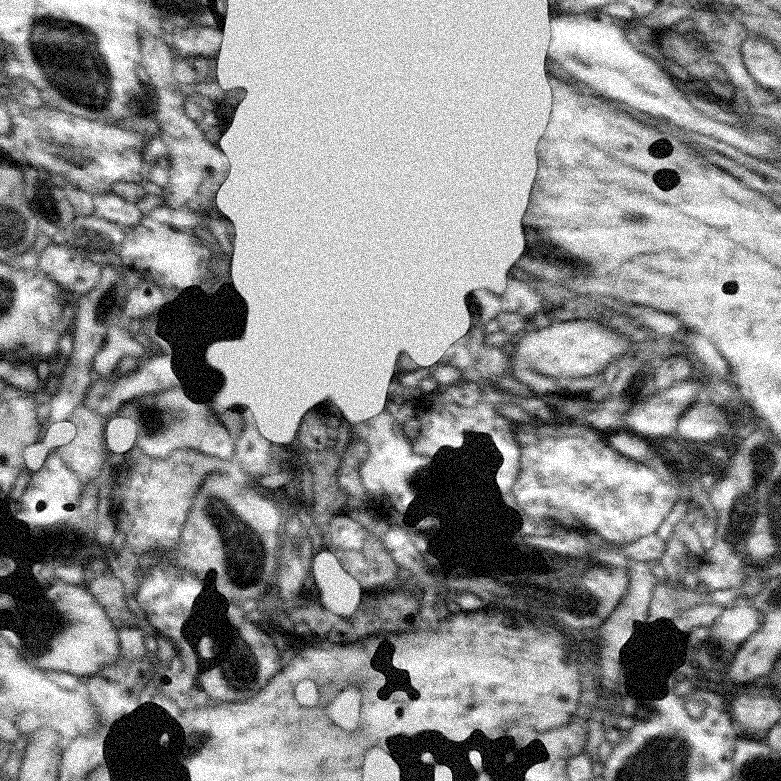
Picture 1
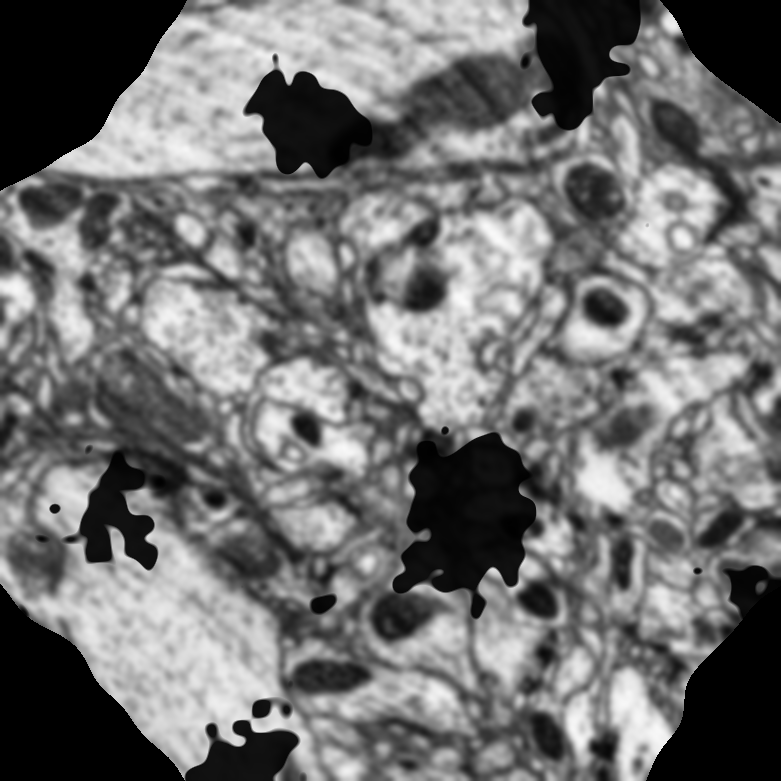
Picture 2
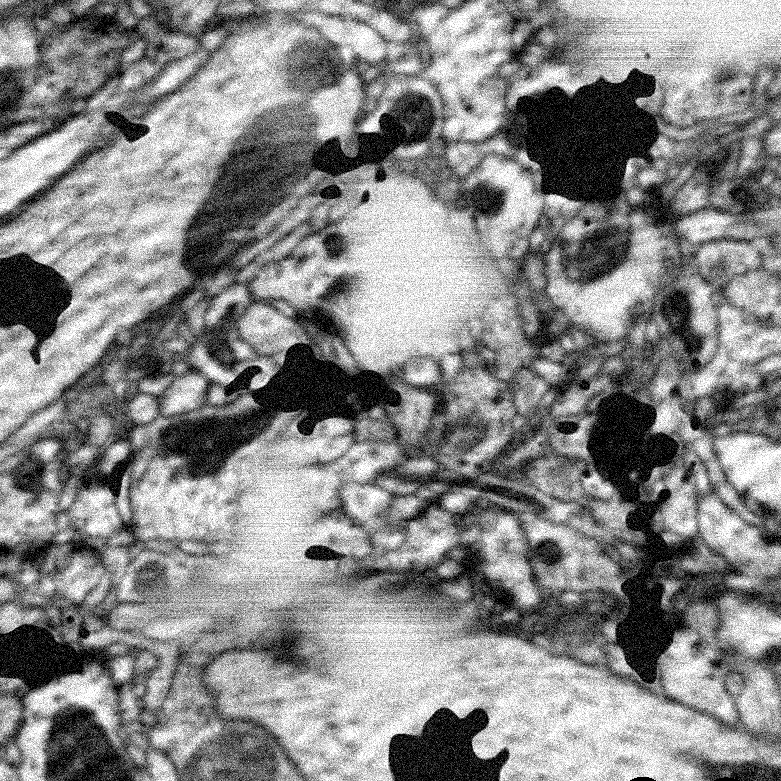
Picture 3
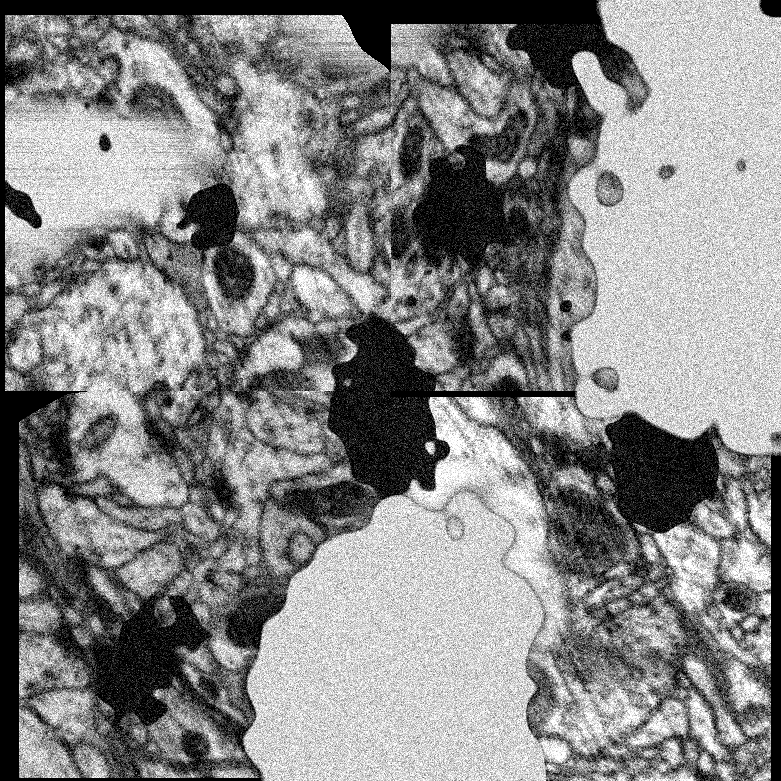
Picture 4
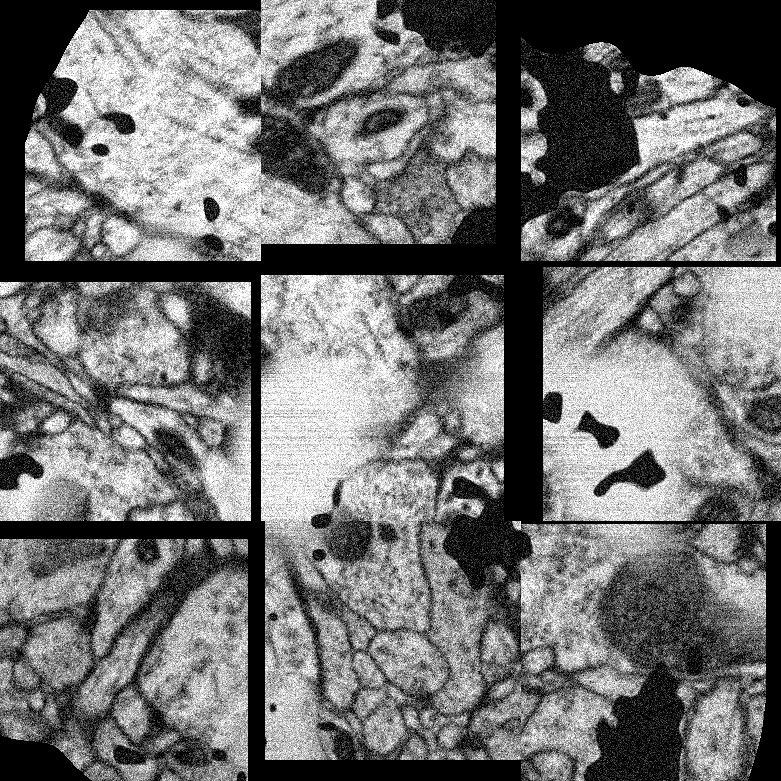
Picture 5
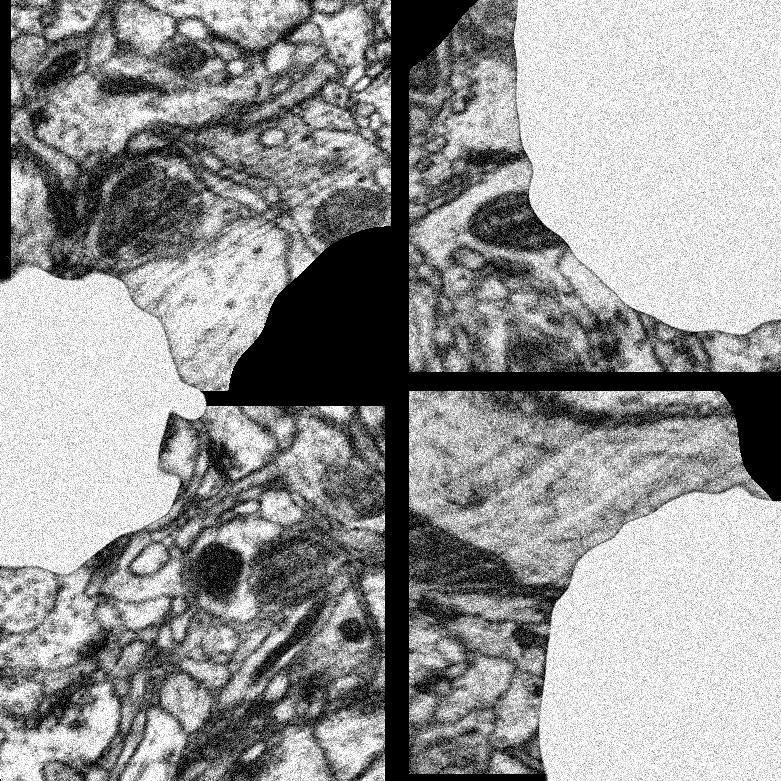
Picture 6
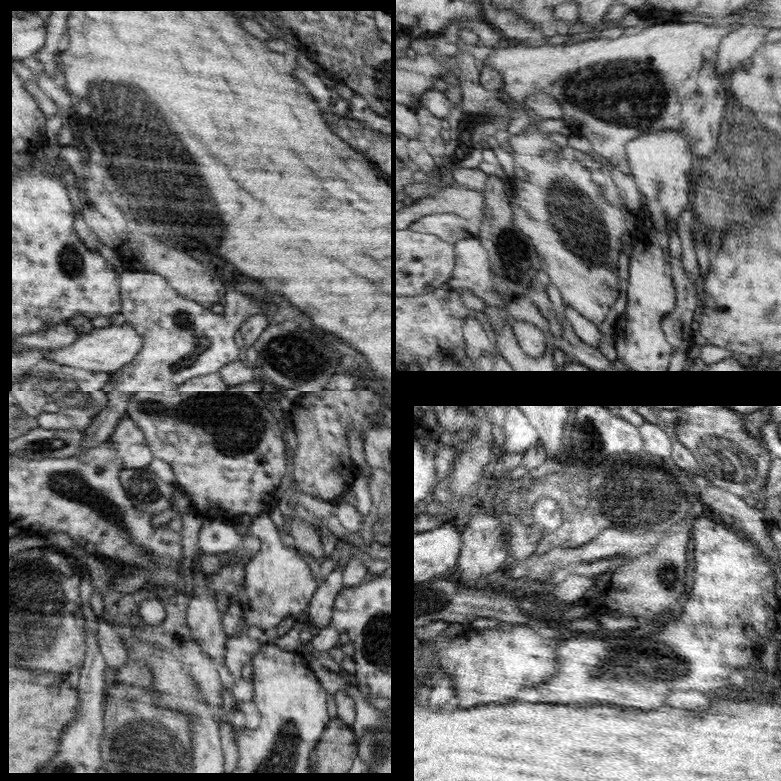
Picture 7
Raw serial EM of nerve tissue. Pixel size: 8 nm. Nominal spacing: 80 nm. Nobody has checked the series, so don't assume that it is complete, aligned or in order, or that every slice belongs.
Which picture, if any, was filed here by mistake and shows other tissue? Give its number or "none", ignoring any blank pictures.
5

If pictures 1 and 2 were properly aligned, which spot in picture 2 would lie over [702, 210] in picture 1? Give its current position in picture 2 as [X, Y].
[316, 39]

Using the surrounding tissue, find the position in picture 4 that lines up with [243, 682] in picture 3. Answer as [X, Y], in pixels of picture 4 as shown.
[599, 663]

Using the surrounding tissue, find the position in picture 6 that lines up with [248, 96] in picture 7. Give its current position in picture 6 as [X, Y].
[423, 423]

